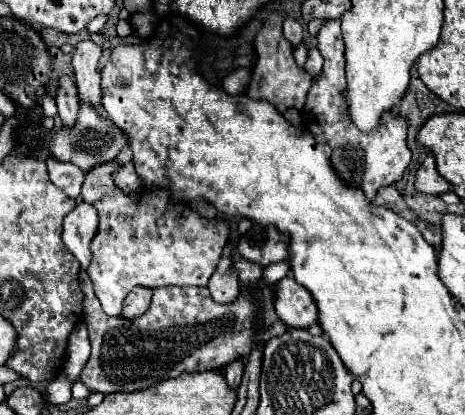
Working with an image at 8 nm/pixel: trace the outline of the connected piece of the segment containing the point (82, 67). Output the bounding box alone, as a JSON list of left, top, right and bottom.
[72,41,102,113]

